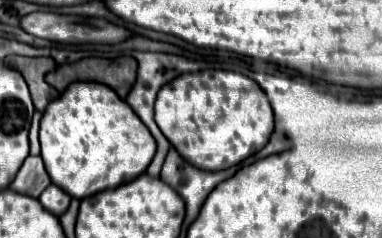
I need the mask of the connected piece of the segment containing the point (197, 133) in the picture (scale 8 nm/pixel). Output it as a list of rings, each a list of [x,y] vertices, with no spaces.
[[[202,70],[180,74],[156,98],[156,124],[182,158],[200,170],[226,170],[266,146],[272,134],[272,106],[260,86],[236,72]]]

